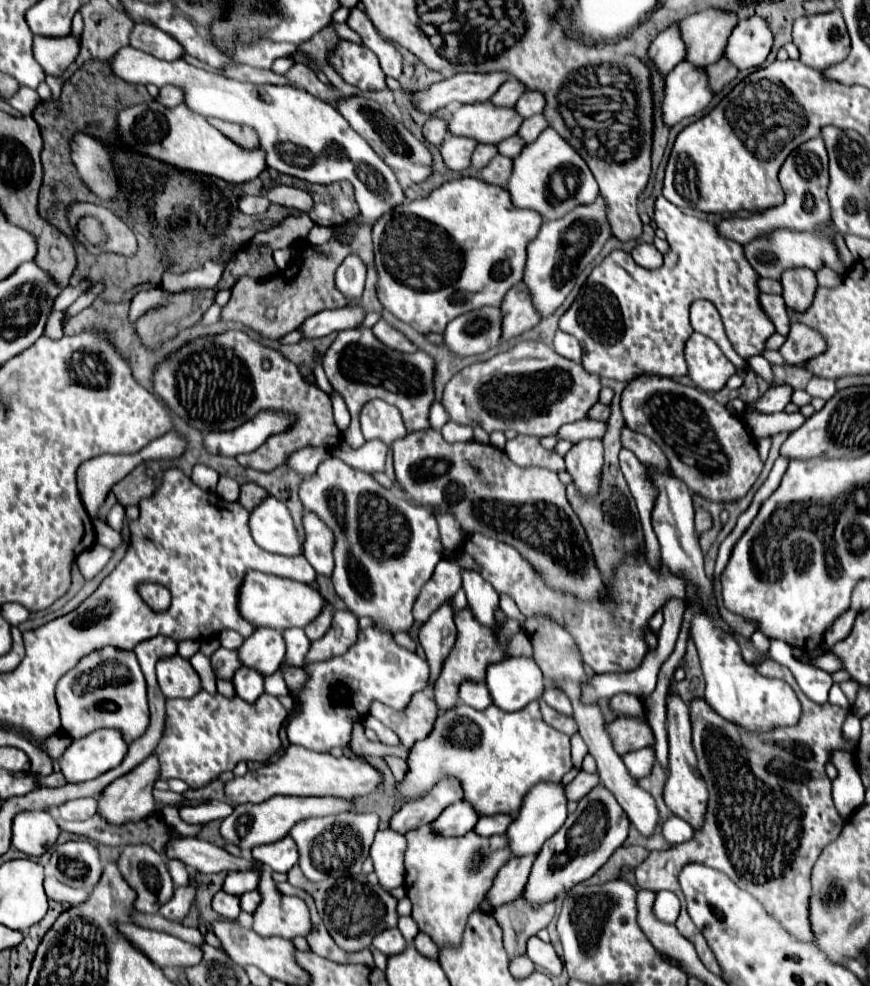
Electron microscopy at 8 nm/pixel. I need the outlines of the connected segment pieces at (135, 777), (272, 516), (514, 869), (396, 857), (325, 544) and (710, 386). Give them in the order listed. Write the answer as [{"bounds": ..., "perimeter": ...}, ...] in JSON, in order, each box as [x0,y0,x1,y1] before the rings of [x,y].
[{"bounds":[97,756,159,824],"perimeter":[[[149,756],[147,760],[143,760],[143,764],[137,764],[131,772],[127,772],[125,776],[113,780],[99,796],[99,806],[97,806],[97,814],[111,822],[111,824],[127,824],[127,822],[135,822],[135,820],[145,820],[145,816],[151,816],[151,812],[155,812],[155,800],[153,800],[153,784],[159,772],[159,760],[157,756]]]},{"bounds":[251,496,303,556],"perimeter":[[[267,496],[251,512],[251,534],[253,540],[267,552],[281,556],[299,556],[303,544],[293,526],[293,518],[287,506],[273,496]]]},{"bounds":[487,856,535,908],"perimeter":[[[521,856],[519,860],[511,858],[499,870],[493,888],[487,892],[487,900],[491,902],[493,908],[515,900],[519,896],[519,892],[523,892],[523,884],[527,884],[527,876],[531,874],[533,860],[535,860],[535,856]]]},{"bounds":[371,828,407,890],"perimeter":[[[387,828],[375,834],[375,842],[371,846],[371,858],[375,864],[375,874],[383,888],[393,890],[403,884],[405,868],[403,868],[403,854],[407,842],[405,836]]]},{"bounds":[305,512,333,576],"perimeter":[[[305,512],[305,558],[321,576],[331,576],[333,572],[333,532],[313,514]]]},{"bounds":[685,334,735,392],"perimeter":[[[693,334],[685,346],[685,360],[689,364],[689,378],[705,392],[725,388],[727,380],[735,374],[735,366],[723,356],[713,340]]]}]

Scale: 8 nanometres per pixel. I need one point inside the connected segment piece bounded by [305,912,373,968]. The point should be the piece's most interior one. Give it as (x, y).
(319, 941)

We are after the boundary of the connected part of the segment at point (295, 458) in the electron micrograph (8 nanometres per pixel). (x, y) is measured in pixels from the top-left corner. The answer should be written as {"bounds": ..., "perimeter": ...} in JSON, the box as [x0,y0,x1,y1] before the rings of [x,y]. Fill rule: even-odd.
{"bounds":[287,448,329,476],"perimeter":[[[305,448],[305,450],[301,450],[299,454],[293,454],[293,456],[289,458],[287,466],[289,466],[291,470],[297,470],[297,472],[303,474],[303,476],[311,476],[311,474],[315,474],[317,466],[319,466],[325,458],[329,458],[329,450],[325,450],[325,448]]]}

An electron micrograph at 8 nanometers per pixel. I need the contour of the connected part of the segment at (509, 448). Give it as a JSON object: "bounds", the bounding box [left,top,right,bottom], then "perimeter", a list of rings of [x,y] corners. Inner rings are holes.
{"bounds":[503,436,565,472],"perimeter":[[[517,436],[513,440],[507,440],[503,452],[509,456],[515,464],[527,464],[527,466],[539,466],[553,472],[565,470],[565,462],[557,452],[545,450],[535,436]]]}

